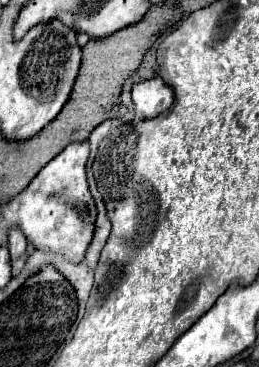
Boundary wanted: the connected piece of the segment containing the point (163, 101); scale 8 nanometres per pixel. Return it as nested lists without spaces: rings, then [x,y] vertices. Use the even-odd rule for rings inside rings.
[[[152,76],[132,86],[132,100],[140,118],[152,118],[172,106],[174,92],[160,76]]]

